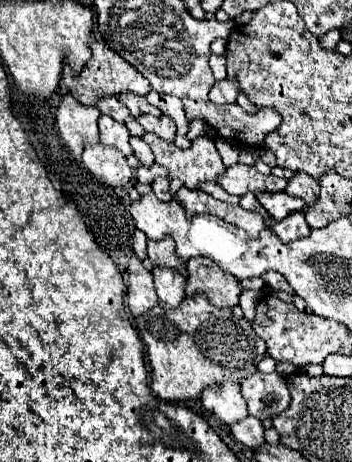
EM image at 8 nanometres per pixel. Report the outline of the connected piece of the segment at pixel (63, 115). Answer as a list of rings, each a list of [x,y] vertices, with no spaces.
[[[68,93],[62,97],[60,107],[56,111],[56,123],[58,131],[72,151],[76,159],[80,159],[82,149],[86,143],[98,143],[98,117],[100,111],[96,107],[86,107],[74,101],[74,97]]]

